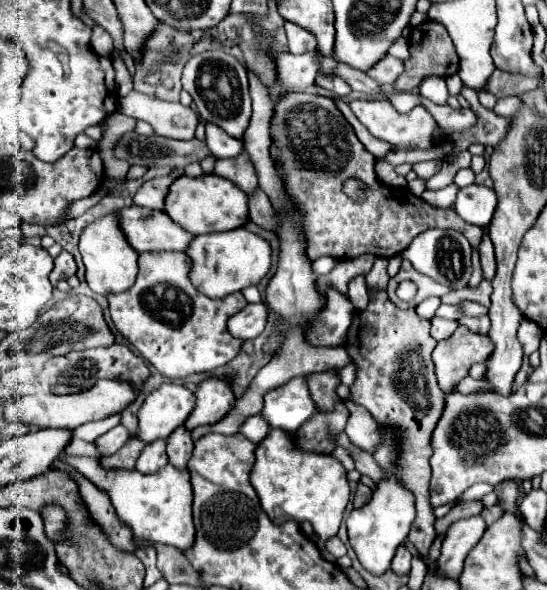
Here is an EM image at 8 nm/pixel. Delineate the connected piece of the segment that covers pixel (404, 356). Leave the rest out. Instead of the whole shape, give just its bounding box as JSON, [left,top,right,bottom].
[346,291,446,557]

